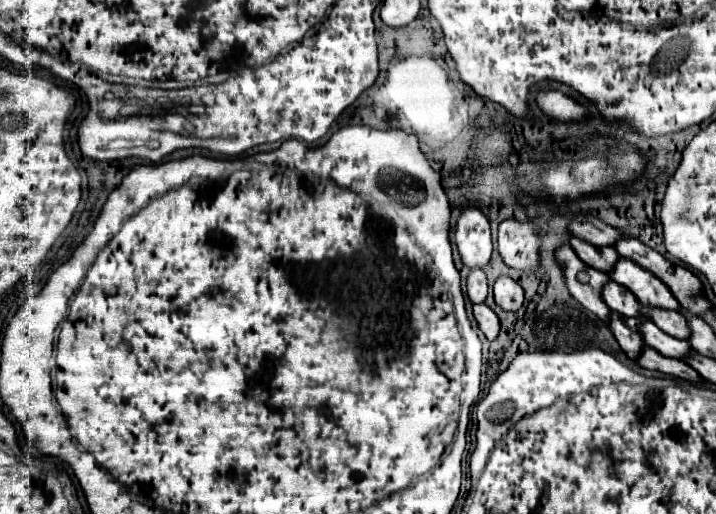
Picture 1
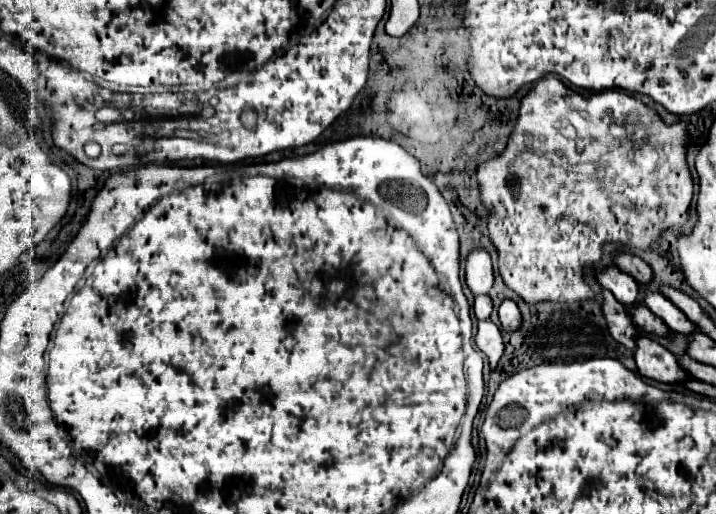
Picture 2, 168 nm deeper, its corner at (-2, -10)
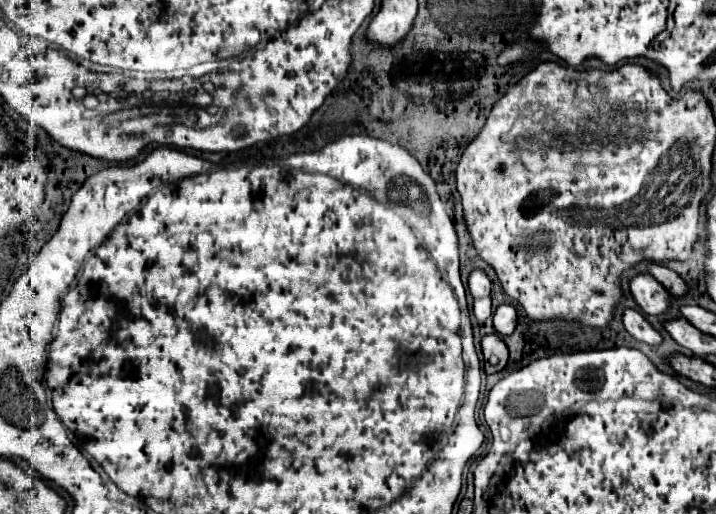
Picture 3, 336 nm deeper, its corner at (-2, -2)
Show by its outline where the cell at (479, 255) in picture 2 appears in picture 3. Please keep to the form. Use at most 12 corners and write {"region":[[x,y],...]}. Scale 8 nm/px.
{"region":[[482,270],[468,278],[474,298],[490,296],[490,278]]}

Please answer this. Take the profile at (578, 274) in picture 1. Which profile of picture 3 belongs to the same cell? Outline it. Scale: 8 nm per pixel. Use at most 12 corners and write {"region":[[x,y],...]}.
{"region":[[636,310],[624,312],[624,328],[640,342],[662,344],[662,334]]}

